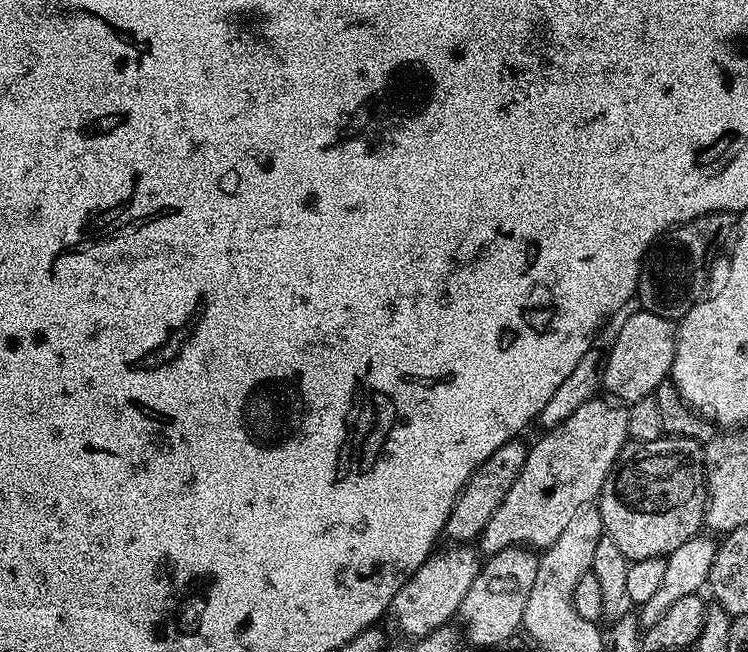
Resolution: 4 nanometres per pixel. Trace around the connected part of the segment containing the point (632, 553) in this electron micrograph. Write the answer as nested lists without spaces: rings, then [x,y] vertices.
[[[667,434],[659,436],[654,442],[629,439],[628,443],[624,445],[623,450],[618,454],[618,458],[612,467],[612,473],[606,478],[604,489],[600,491],[598,497],[598,511],[604,523],[604,531],[610,538],[614,538],[614,542],[618,542],[618,550],[622,550],[622,554],[626,554],[626,558],[630,562],[654,558],[655,556],[667,558],[674,550],[678,550],[678,546],[685,544],[685,542],[692,539],[693,536],[697,535],[704,528],[704,509],[707,507],[708,486],[706,483],[704,448],[700,442],[692,440],[690,437],[671,436]]]

